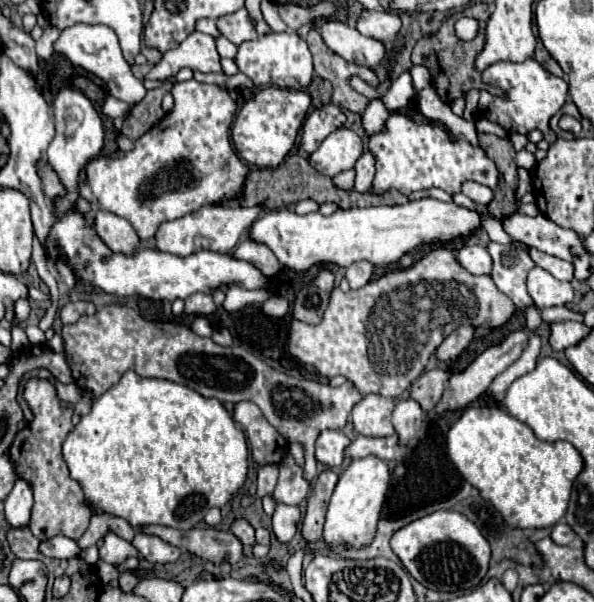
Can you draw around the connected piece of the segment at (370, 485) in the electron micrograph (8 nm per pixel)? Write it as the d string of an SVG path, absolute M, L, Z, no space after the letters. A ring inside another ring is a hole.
M364 457L354 459L348 465L348 469L340 475L340 481L332 493L326 511L324 541L328 543L330 549L338 545L346 545L350 549L364 549L374 541L388 485L390 485L390 471L382 459Z

